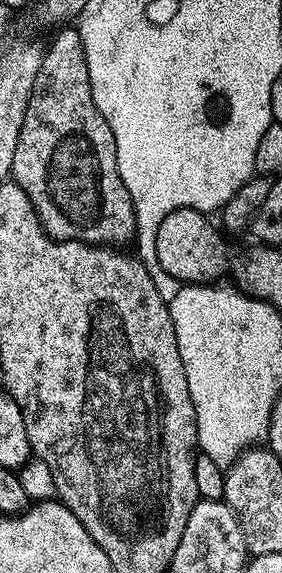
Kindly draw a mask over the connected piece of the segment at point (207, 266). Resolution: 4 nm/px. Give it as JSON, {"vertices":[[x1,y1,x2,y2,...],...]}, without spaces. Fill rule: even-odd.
{"vertices":[[179,207,174,213,170,213,162,221,162,225,158,225,158,233,154,236,156,243,156,259,160,262,160,267,168,275,180,279,184,285,208,285,216,279,228,267,228,247,224,244,225,236,222,234,221,228,215,222,211,223,209,216,203,211,195,211,189,207]]}

